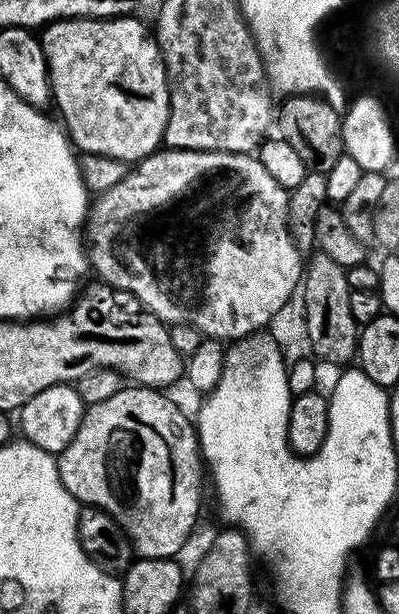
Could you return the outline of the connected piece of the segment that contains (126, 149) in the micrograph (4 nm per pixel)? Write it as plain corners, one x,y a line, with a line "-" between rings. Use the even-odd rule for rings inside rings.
116,16
112,20
60,20
56,24
50,24
39,33
39,41
43,44
47,56
50,71
51,91
54,95
55,105
60,106
60,112
64,115
63,127
70,137
73,145
81,153
93,152
94,154
106,154
110,158
139,162
157,151
164,144
164,131
167,128
167,120
171,112
171,96
173,89
170,87
170,75
165,64
163,53
160,52
159,42
156,40
153,29
148,28
136,16

